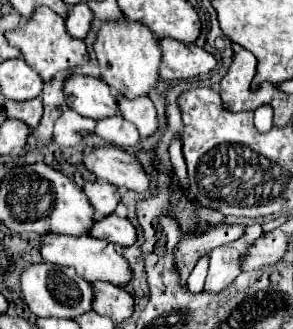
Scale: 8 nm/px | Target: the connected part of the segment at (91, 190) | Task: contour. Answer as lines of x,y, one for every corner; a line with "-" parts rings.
86,183
84,185
84,193
90,199
96,219
104,219
108,215
112,215
120,203
120,193
116,187
112,187
110,183

